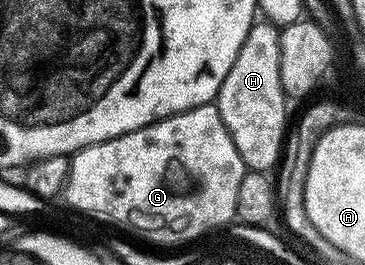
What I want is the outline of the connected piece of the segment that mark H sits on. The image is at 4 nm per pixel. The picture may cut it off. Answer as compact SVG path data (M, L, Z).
M253 23L248 31L246 42L242 42L234 58L234 66L230 66L214 101L218 114L242 158L245 169L253 172L271 173L273 171L272 167L280 160L280 147L284 144L284 127L288 124L289 101L284 95L284 87L280 78L280 34L281 29L275 24Z

